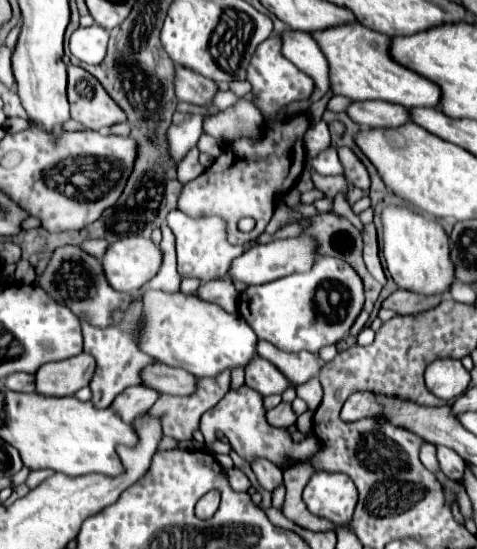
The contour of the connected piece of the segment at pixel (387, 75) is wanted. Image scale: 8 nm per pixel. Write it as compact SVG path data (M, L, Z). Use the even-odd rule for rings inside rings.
M358 22L330 28L326 32L314 32L312 36L330 62L330 88L334 94L342 94L352 100L384 100L404 108L440 108L440 86L398 64L390 54L388 36L364 28Z

